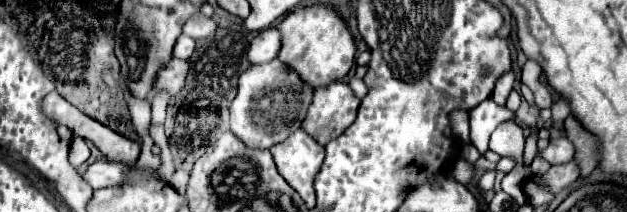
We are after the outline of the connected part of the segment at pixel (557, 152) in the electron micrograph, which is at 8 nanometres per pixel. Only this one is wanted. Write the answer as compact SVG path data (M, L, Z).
M561 135L557 139L551 139L547 149L537 151L537 155L551 165L563 165L573 159L573 143L565 135Z

